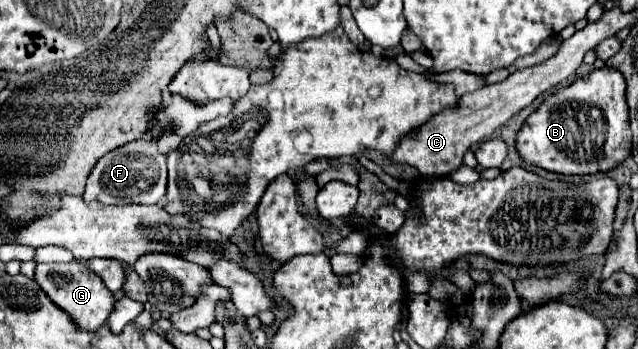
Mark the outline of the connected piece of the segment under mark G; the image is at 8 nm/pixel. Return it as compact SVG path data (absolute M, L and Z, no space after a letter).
M82 261L38 263L34 281L54 301L56 307L68 313L68 317L82 331L96 331L102 327L114 309L114 295L104 287L104 283L100 283L100 279L96 279L96 275L92 275L92 271L88 271L88 267L84 267Z

